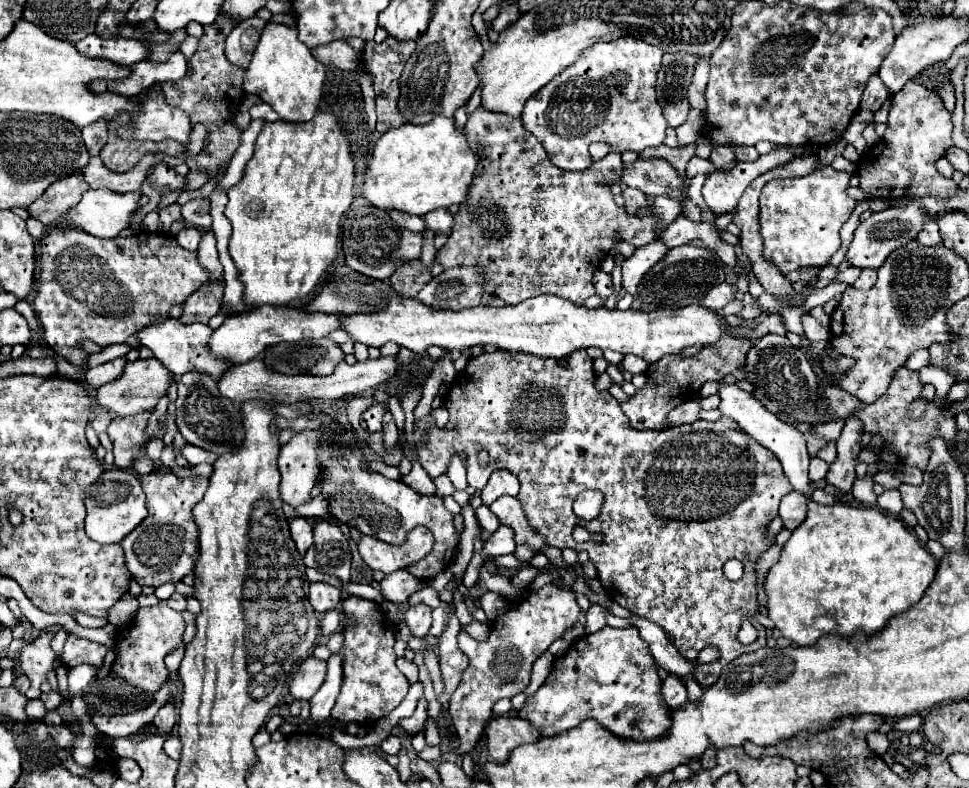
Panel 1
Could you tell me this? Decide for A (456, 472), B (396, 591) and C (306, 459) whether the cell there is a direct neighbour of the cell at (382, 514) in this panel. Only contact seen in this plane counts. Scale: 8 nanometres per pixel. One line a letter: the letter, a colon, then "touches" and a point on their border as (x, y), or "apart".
A: apart
B: touches (416, 577)
C: touches (319, 457)

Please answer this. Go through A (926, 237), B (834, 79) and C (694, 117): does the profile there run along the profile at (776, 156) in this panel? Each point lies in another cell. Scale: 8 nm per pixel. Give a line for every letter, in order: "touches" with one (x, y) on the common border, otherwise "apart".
A: apart
B: touches (793, 147)
C: apart

